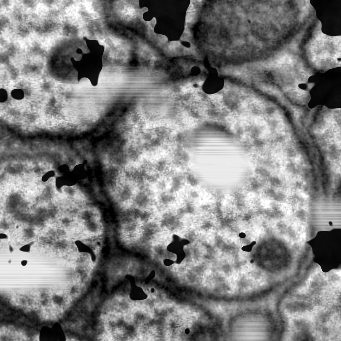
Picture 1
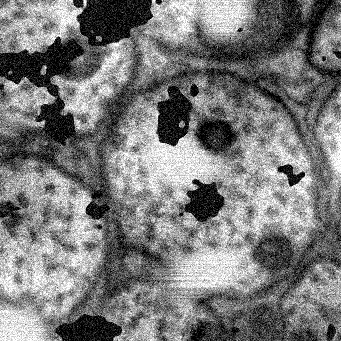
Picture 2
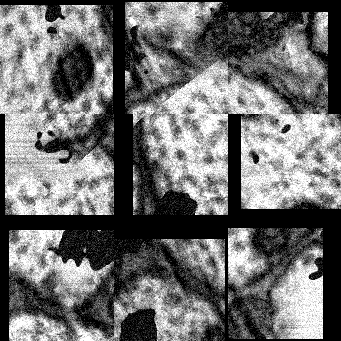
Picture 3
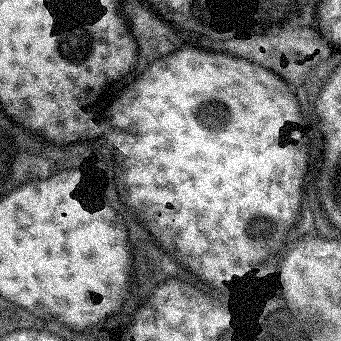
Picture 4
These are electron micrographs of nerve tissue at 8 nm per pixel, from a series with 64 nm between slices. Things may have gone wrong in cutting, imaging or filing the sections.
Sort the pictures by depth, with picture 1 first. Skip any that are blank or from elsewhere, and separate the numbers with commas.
1, 2, 3, 4

